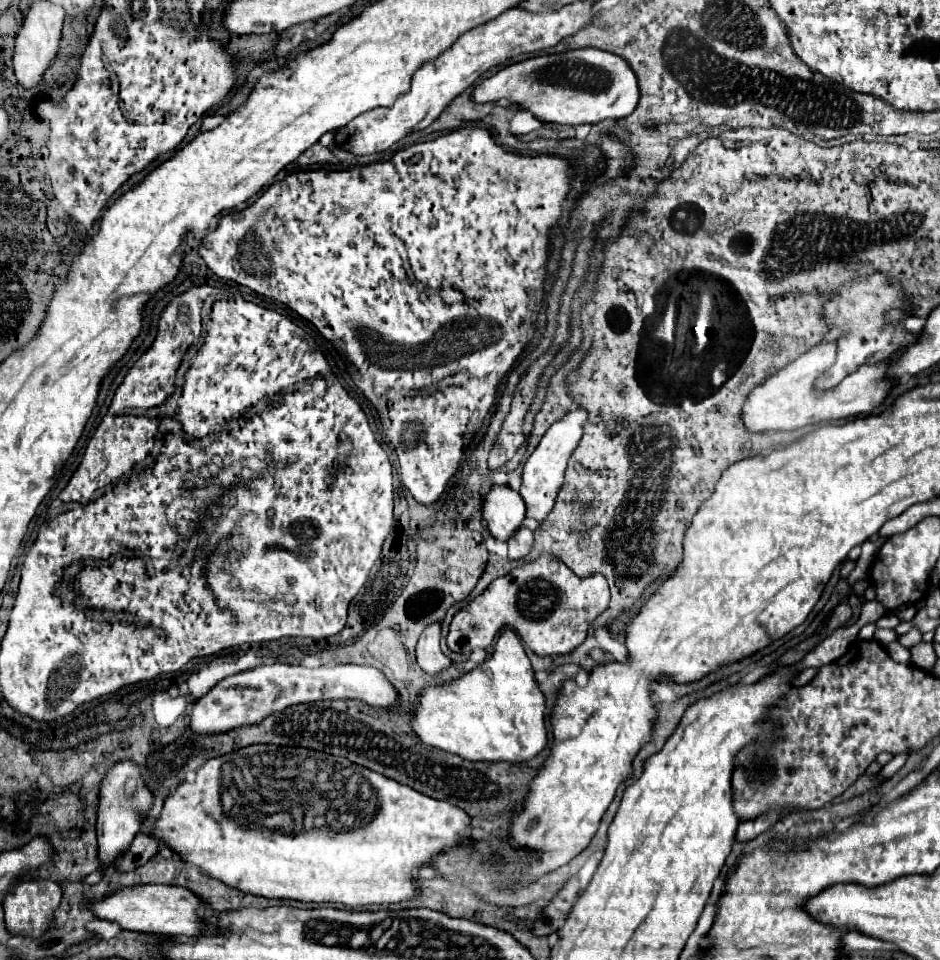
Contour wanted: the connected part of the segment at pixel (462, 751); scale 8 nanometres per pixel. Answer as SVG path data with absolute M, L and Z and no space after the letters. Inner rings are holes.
M507 629L497 639L495 651L489 661L483 661L473 671L449 683L423 687L423 691L419 693L419 701L411 711L411 731L419 737L419 741L423 741L423 745L449 751L469 761L517 763L533 759L547 745L543 711L545 711L545 697L537 687L529 657L525 655L519 637L511 629Z

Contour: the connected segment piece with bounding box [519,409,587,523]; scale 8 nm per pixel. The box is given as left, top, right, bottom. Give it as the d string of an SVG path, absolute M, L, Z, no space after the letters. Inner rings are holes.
M583 409L569 411L563 419L559 419L557 423L553 423L549 427L549 431L543 435L543 439L537 445L537 449L533 451L533 455L527 459L527 463L523 467L523 485L521 485L519 493L527 505L529 519L535 519L537 523L541 523L547 517L547 513L553 509L557 491L563 485L563 473L567 469L567 461L583 435L585 421L587 421L587 411L583 411Z

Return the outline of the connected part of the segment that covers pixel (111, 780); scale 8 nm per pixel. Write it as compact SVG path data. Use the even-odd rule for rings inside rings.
M117 761L105 773L99 783L99 813L97 813L97 841L99 841L99 861L101 865L113 865L121 859L123 851L131 845L133 837L141 831L143 817L149 813L155 795L147 789L139 767L133 761Z

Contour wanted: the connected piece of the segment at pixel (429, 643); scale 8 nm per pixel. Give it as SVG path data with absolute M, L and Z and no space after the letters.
M431 623L417 641L417 663L429 675L437 675L451 665L451 659L445 657L443 651L439 649L439 637L441 637L441 625Z

